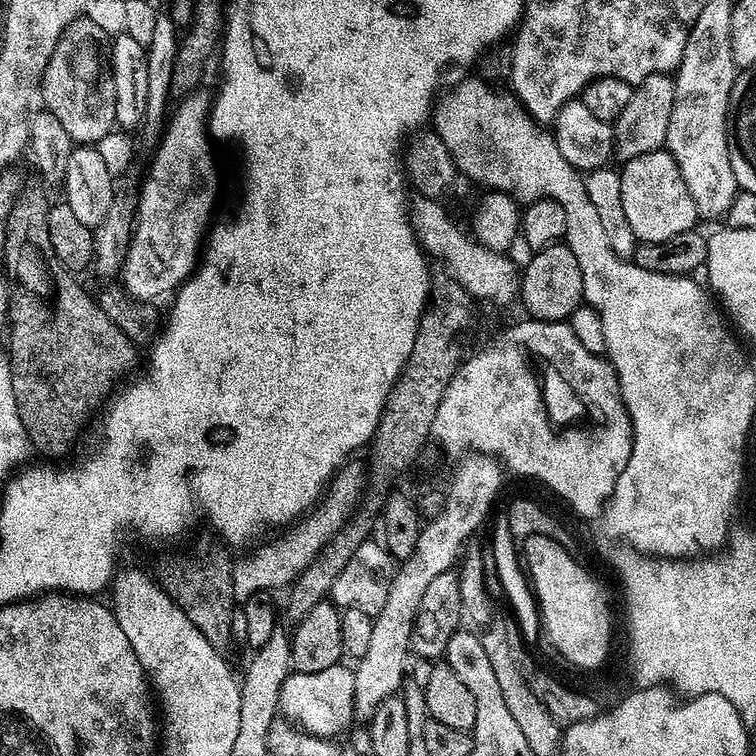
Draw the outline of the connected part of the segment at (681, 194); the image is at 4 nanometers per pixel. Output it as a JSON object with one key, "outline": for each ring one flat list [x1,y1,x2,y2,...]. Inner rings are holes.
{"outline":[[667,150,627,157,619,169,622,203,626,219,635,237,645,244,657,244,677,234,693,231,701,214,687,188,678,162]]}

